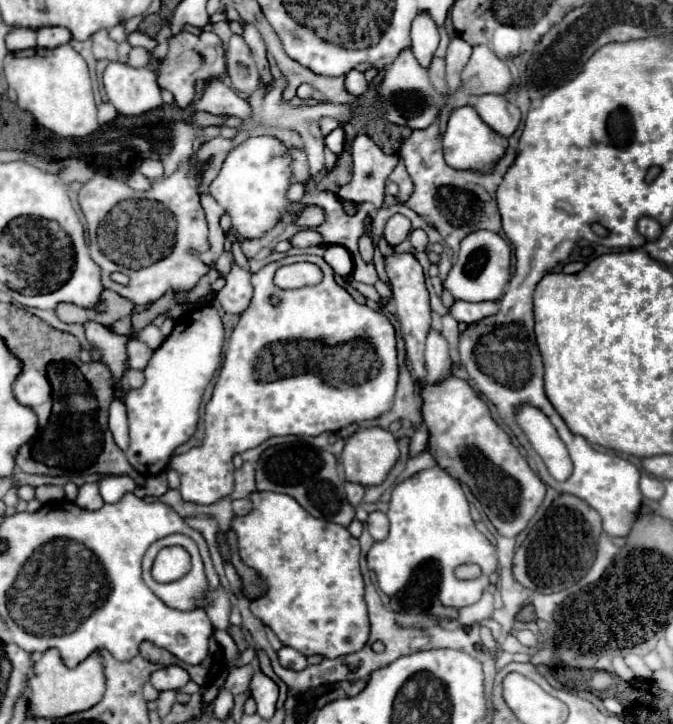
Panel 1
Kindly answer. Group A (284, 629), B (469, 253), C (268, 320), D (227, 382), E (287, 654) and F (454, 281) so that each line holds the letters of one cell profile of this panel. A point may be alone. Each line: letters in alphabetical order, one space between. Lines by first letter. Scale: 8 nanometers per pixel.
A
B F
C D
E

